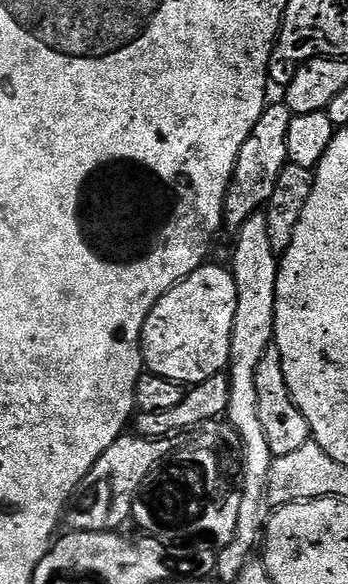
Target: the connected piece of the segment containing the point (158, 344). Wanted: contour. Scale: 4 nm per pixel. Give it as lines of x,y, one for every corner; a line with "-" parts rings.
205,265
198,268
194,273
190,273
182,282
173,285
173,287
171,287
150,309
150,313
146,317
144,328
140,334
140,353
143,366
147,368
151,374
157,375
158,377
166,377
170,381
174,381
181,385
195,385
202,381
206,381
210,377
221,374
228,366
230,333
234,329
234,309
238,309
238,289
234,289
234,277
227,266
211,267
211,265

